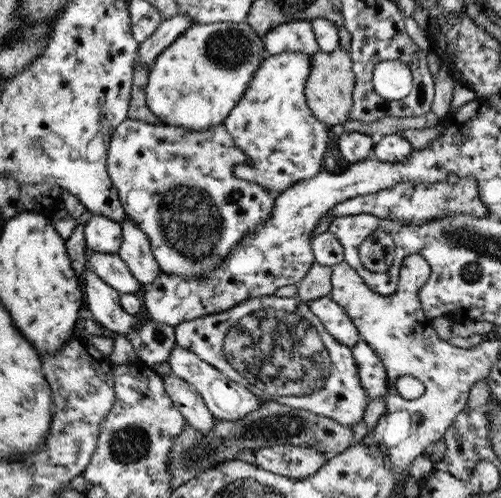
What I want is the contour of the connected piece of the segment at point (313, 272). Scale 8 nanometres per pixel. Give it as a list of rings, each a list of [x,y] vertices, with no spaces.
[[[314,262],[308,273],[296,284],[297,298],[308,303],[310,300],[328,296],[332,291],[331,266],[320,265]]]

